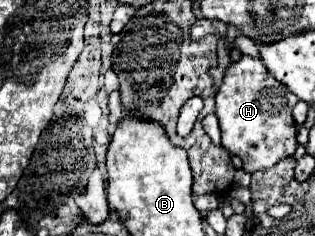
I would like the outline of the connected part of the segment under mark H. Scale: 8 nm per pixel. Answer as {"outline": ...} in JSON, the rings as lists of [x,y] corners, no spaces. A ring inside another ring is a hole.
{"outline":[[[242,54],[226,68],[224,82],[216,92],[216,116],[222,130],[222,146],[242,158],[246,172],[268,170],[296,150],[296,122],[292,108],[298,98],[264,68],[260,58]]]}

